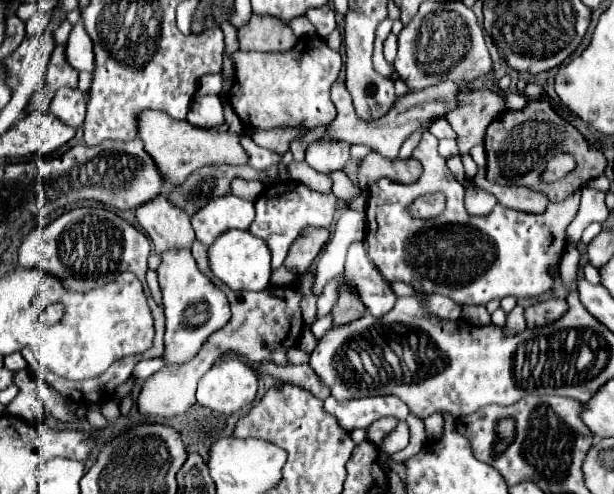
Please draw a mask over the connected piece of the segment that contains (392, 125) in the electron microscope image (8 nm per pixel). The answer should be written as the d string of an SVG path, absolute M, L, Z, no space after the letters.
M337 81L335 87L331 87L331 99L337 107L337 117L335 121L327 127L327 133L325 137L331 137L331 139L341 139L341 141L349 141L349 143L363 143L363 145L369 145L373 151L377 151L379 155L387 157L387 159L397 159L397 153L399 153L399 147L403 145L403 141L413 133L417 131L421 125L429 123L433 117L445 117L451 109L457 107L457 93L463 91L463 87L459 87L459 83L453 83L453 81L443 81L443 83L437 83L437 85L431 85L431 87L425 87L421 91L411 91L403 97L399 97L393 105L393 109L383 115L381 119L375 119L375 121L363 121L363 119L357 119L355 111L353 111L353 105L351 105L351 95L345 91L345 83Z

